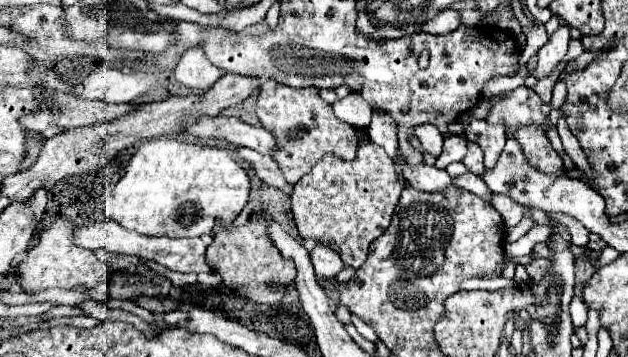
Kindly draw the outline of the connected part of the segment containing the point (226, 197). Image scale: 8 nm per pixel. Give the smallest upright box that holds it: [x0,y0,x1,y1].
[108,140,250,238]

